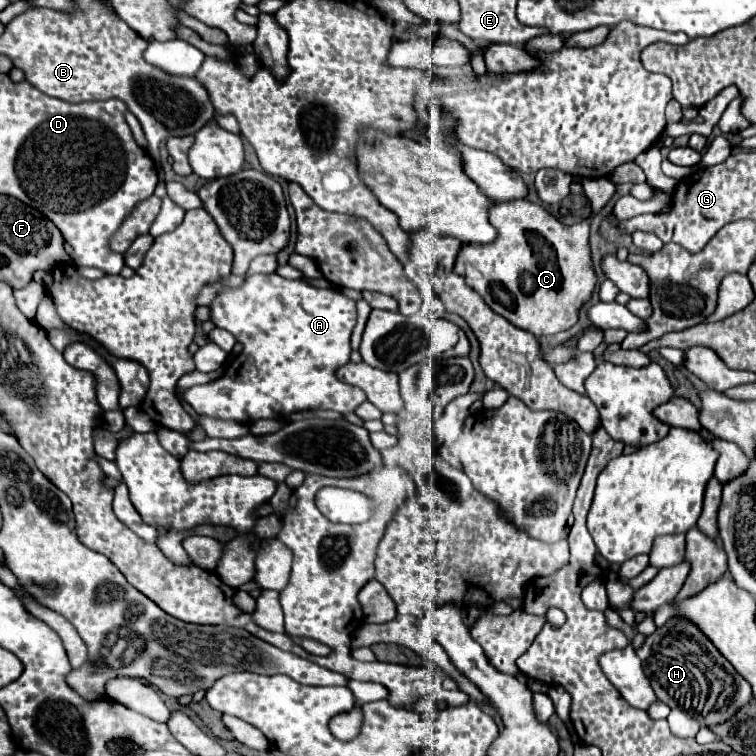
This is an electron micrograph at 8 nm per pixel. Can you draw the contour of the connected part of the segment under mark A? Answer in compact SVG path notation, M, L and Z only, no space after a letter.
M255 274L245 278L243 288L225 290L219 294L209 308L215 326L227 328L243 344L243 352L215 382L201 384L183 392L183 398L193 406L197 414L251 426L263 418L281 420L291 412L301 410L335 410L349 414L367 400L361 388L345 384L337 378L337 368L349 362L349 338L355 326L355 300L347 298L343 292L335 288L315 288L303 280L287 280L279 278L277 274Z

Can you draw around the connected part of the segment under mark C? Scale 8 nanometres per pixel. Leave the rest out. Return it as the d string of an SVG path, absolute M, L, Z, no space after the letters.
M517 200L517 202L497 202L489 212L491 224L497 228L499 236L493 244L463 244L459 256L457 248L459 242L455 238L441 238L437 248L437 262L443 268L453 268L455 272L467 280L475 292L483 296L483 300L489 304L491 310L495 310L499 316L507 318L517 328L523 328L537 338L547 334L557 334L561 330L571 328L579 320L579 310L591 300L593 290L597 286L597 274L591 260L591 248L589 248L589 222L581 224L559 224L555 216L551 216L543 206L533 204L529 200Z

